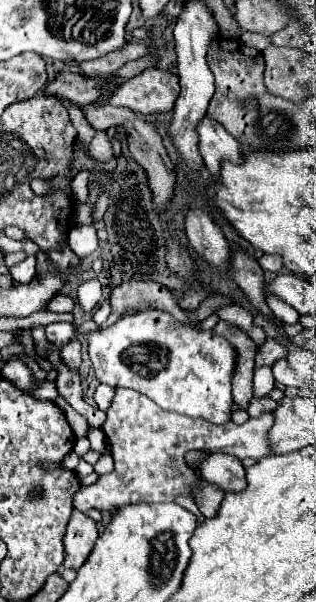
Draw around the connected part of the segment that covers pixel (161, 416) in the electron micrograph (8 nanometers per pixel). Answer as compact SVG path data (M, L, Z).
M116 389L110 409L106 411L106 421L102 431L110 441L110 451L114 457L114 471L102 475L98 483L90 487L80 487L74 497L74 507L82 513L96 507L100 511L116 511L130 503L158 503L174 501L178 495L194 497L200 489L200 475L186 463L184 455L192 449L206 453L226 453L238 459L262 459L270 455L266 433L272 427L272 413L248 419L242 425L234 421L212 425L204 419L192 419L172 411L162 411L152 399L144 397L134 389Z

